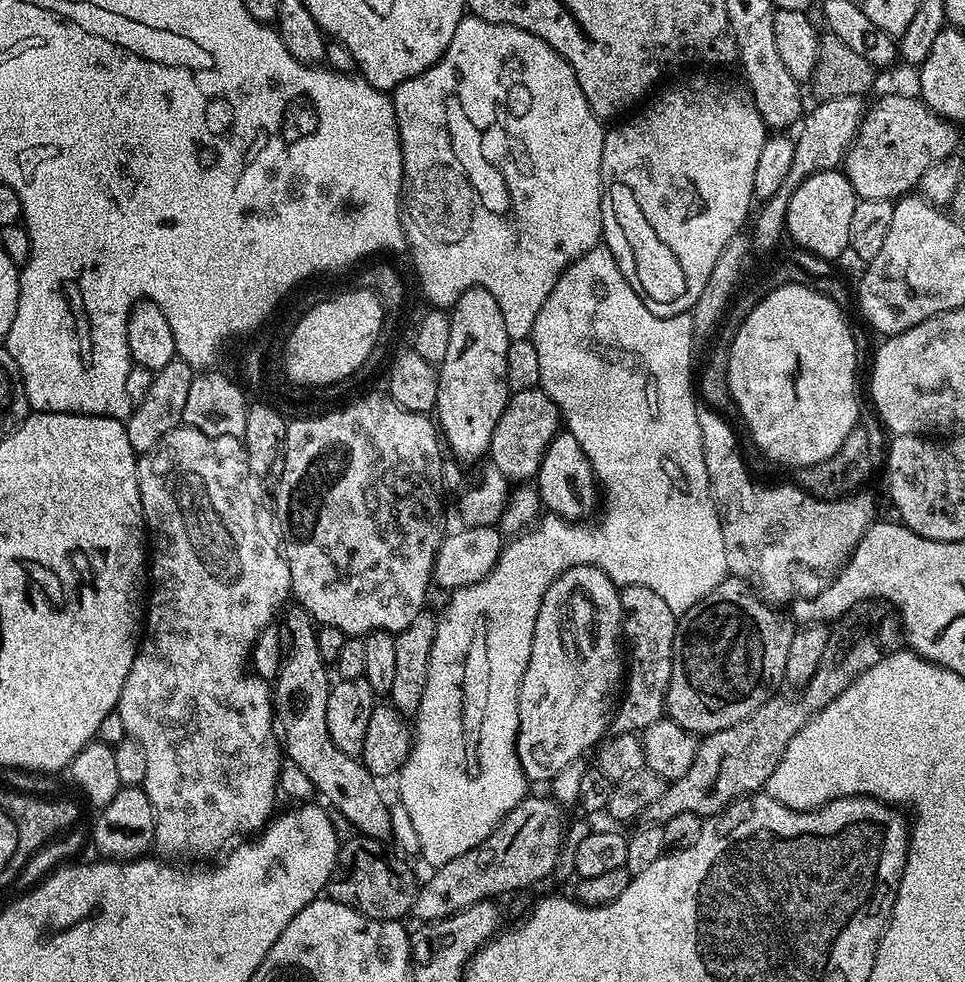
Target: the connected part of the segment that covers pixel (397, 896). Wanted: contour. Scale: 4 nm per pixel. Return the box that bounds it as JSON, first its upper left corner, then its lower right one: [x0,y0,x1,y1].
[327,835,418,920]

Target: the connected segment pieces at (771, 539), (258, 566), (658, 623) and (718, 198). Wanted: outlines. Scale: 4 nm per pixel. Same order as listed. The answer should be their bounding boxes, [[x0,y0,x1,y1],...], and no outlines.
[[697,406,877,579],[116,426,292,856],[611,584,678,734],[600,76,766,316]]

